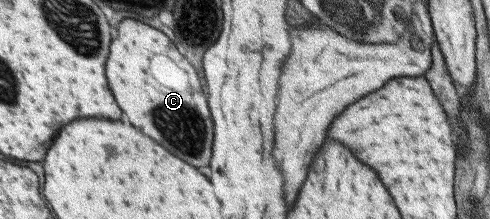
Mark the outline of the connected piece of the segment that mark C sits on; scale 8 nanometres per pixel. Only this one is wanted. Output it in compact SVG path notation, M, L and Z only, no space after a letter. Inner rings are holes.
M124 18L116 28L116 38L110 42L104 68L108 68L112 96L116 96L116 104L124 108L126 120L134 128L140 128L140 132L164 144L164 148L180 156L180 160L188 160L192 166L208 166L212 120L200 80L188 60L176 52L174 44L162 32Z

